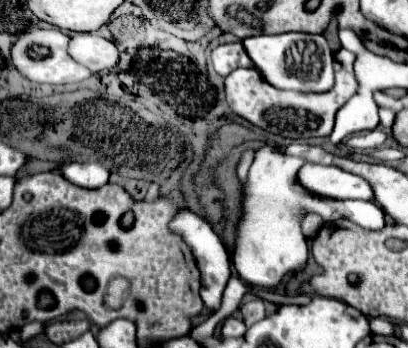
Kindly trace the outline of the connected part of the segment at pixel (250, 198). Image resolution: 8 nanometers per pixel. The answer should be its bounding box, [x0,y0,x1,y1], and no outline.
[234,145,386,287]

